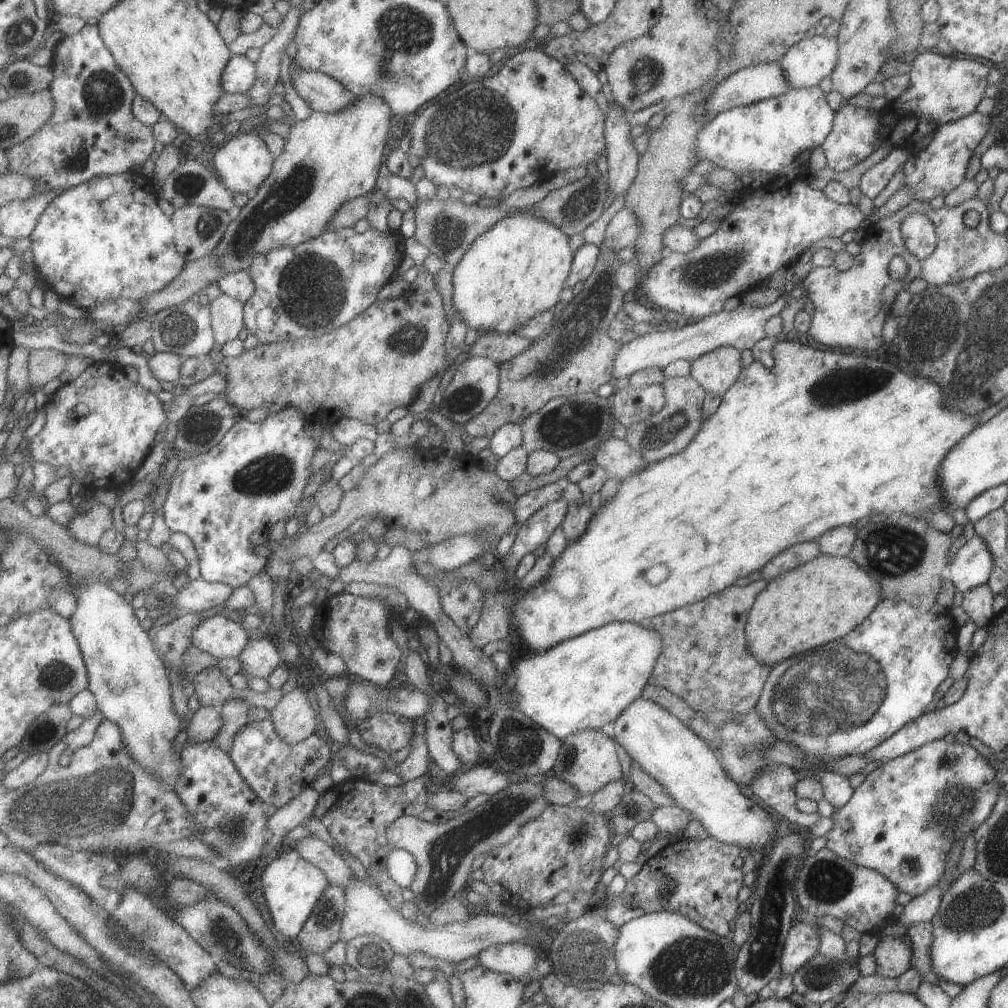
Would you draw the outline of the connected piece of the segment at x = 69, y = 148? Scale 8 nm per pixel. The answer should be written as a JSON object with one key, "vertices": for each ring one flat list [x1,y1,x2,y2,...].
{"vertices":[[87,25,75,33,62,37,53,48,51,63,54,79,51,92,56,104,52,119,29,139,16,144,6,154,9,172,31,177,39,187,37,194,51,191,64,192,98,176,123,174,133,164,147,162,155,150,154,128,141,122,134,113,134,100,138,95,132,80,117,64,112,49,105,44,98,25]]}

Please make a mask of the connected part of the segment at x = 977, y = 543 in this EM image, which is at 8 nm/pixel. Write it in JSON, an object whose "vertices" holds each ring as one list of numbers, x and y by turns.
{"vertices":[[974,535,957,549,945,574,955,590,964,593,970,588,985,584,992,566,992,556,984,540]]}

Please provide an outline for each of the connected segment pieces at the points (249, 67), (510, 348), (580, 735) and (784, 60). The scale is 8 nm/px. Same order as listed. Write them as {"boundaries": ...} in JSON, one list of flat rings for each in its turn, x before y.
{"boundaries":[[[248,54,233,55,225,69,222,84,227,93,245,94,252,90,257,78,257,65]],[[484,333,469,347,468,356,492,358,498,365,502,365,529,350,533,343,529,337,517,333]],[[601,729,585,730,569,735,563,740,558,763,553,767,552,775,572,784,581,795,592,795,608,782,621,779,621,766,617,760,615,744,607,738]],[[823,35,803,37,778,60,791,89,814,87,831,74,838,59,836,38]]]}

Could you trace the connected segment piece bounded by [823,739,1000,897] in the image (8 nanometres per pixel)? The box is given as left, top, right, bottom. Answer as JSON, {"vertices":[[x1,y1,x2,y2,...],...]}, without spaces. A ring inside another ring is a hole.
{"vertices":[[943,739,926,742,913,751,885,761,854,788,851,798,832,812,831,829,823,835,824,847,857,866,878,872,899,893,905,892,916,897,933,887,941,878,946,856,956,839,972,834,991,812,1000,786,996,772,969,743,953,741,948,744],[913,862,917,864,917,870,907,866,911,874,903,874,901,866]]}

